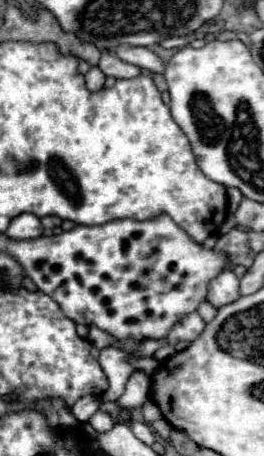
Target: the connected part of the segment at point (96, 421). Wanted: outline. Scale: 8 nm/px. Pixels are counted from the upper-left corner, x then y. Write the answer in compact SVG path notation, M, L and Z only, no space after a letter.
M97 411L91 419L89 419L89 423L93 425L93 429L95 429L98 433L103 433L108 431L113 427L113 419L111 419L111 415L109 413L103 413L103 411Z

